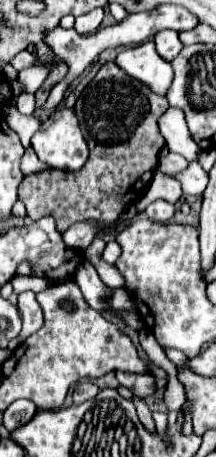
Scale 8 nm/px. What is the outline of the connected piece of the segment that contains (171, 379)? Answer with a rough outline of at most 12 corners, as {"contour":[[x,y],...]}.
{"contour":[[176,372],[168,374],[164,404],[168,412],[186,402],[184,386]]}

